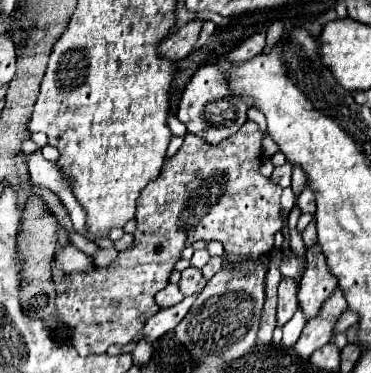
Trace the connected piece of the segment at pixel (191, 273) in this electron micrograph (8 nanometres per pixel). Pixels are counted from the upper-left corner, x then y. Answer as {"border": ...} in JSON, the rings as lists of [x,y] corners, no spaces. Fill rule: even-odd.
{"border":[[[195,267],[185,269],[183,275],[181,275],[181,281],[179,281],[179,289],[183,291],[183,295],[195,295],[205,285],[207,285],[207,279],[203,277],[201,269],[195,269]]]}

